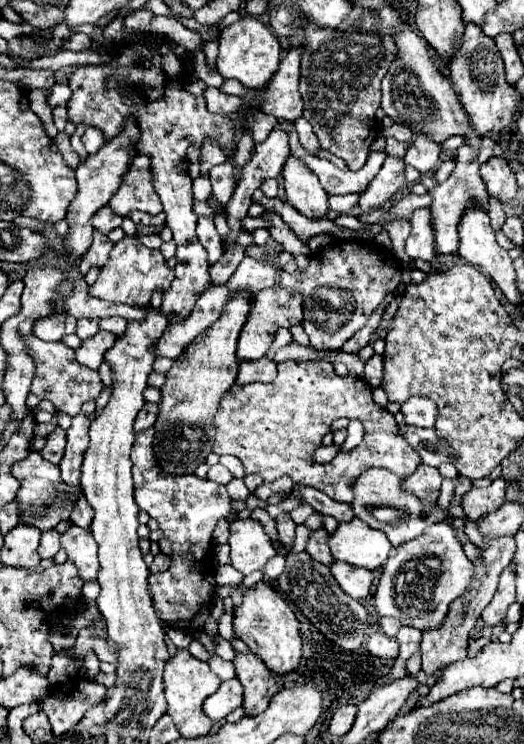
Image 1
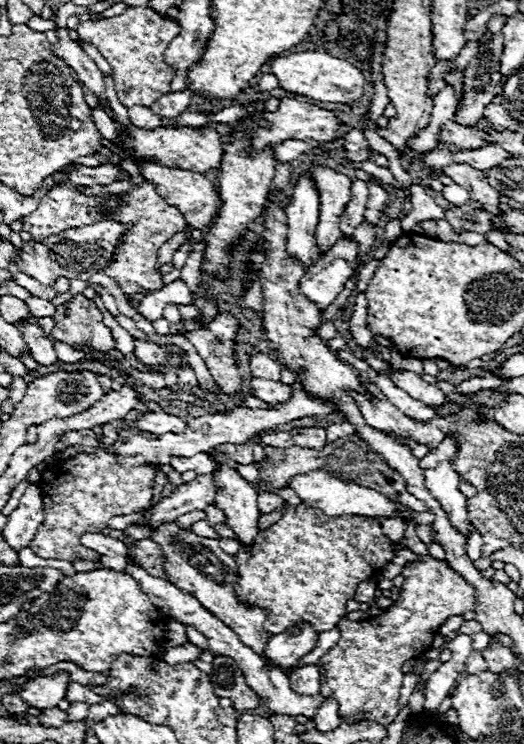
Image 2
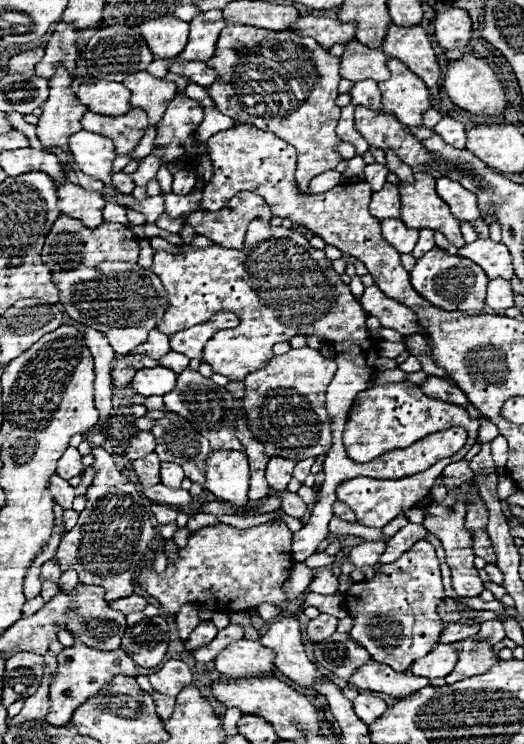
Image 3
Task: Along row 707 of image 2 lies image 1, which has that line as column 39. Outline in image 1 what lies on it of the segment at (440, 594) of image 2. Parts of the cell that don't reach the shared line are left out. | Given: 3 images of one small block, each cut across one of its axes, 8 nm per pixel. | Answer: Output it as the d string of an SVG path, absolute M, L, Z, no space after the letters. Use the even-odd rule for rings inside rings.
M24 336L22 340L26 342L28 354L30 354L30 358L34 358L34 364L36 364L36 374L31 383L30 393L40 400L50 398L50 402L56 406L58 412L76 416L84 402L96 400L100 396L100 392L104 390L98 372L78 366L78 362L74 358L74 350L68 348L64 342L42 342L36 336Z

